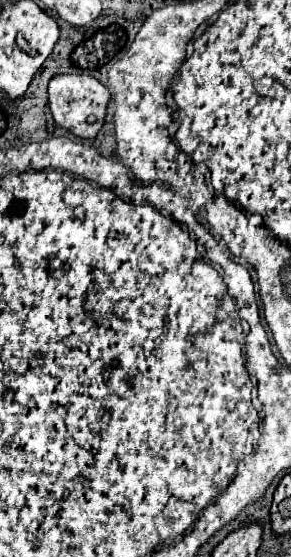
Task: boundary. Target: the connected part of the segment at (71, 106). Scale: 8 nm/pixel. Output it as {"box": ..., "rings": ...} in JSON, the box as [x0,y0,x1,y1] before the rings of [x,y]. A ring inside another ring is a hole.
{"box":[49,75,111,139],"rings":[[[55,75],[49,83],[49,109],[51,109],[55,123],[71,131],[73,135],[85,137],[85,139],[91,139],[99,133],[103,119],[105,119],[109,97],[111,95],[107,87],[89,75]],[[89,115],[95,117],[93,123],[89,123]]]}

